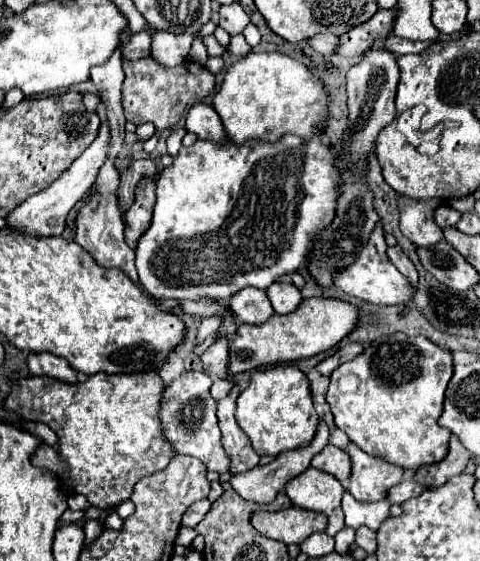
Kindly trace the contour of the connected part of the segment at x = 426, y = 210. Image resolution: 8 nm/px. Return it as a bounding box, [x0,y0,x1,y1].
[399,198,443,248]

